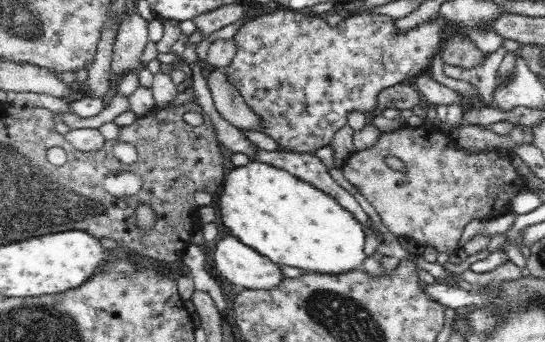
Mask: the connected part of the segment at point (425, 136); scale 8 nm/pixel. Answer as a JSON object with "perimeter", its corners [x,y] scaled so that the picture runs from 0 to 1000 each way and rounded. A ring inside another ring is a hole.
{"perimeter":[[[796,365],[754,374],[741,368],[727,383],[716,389],[699,389],[694,415],[679,436],[668,436],[668,442],[648,442],[642,459],[628,482],[628,500],[631,518],[657,553],[661,570],[668,582],[675,585],[675,594],[690,614],[690,623],[697,629],[701,652],[717,675],[727,696],[752,696],[760,699],[778,719],[794,719],[804,737],[828,740],[839,731],[840,711],[844,711],[844,693],[857,652],[862,652],[866,640],[890,643],[899,635],[930,620],[938,605],[939,585],[958,561],[963,547],[961,529],[956,515],[947,503],[947,491],[939,482],[939,468],[925,447],[914,447],[910,436],[901,442],[886,442],[877,447],[866,447],[857,436],[840,433],[829,406],[820,406],[818,398],[811,395],[809,377]],[[719,453],[719,459],[730,459],[741,482],[745,482],[745,503],[734,503],[723,497],[708,480],[708,459]]]}

